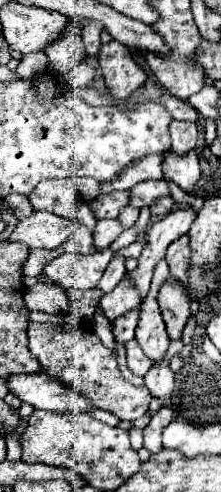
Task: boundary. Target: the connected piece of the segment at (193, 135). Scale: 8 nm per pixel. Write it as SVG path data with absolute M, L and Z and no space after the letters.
M173 120L170 123L171 150L185 154L196 147L198 129L195 122Z

